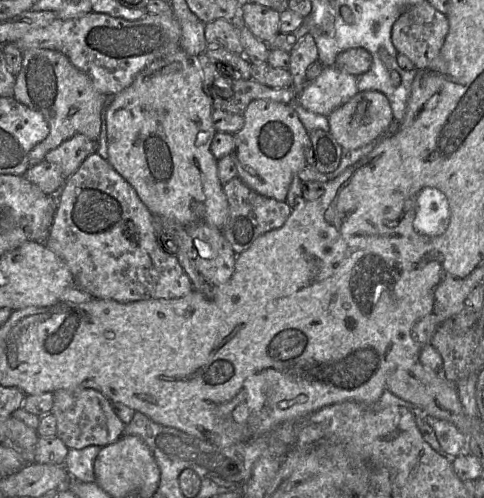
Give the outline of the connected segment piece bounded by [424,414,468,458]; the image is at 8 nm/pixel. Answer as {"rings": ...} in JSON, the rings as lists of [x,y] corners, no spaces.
{"rings":[[[424,414],[425,422],[433,429],[442,449],[443,455],[454,458],[468,451],[468,436],[454,424]]]}

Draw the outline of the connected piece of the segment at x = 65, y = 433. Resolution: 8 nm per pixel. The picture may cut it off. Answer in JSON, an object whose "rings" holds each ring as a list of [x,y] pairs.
{"rings":[[[89,388],[60,389],[53,393],[53,398],[51,413],[57,421],[56,437],[60,438],[68,449],[83,449],[91,445],[103,448],[123,436],[125,424],[114,412],[108,398],[99,391]]]}

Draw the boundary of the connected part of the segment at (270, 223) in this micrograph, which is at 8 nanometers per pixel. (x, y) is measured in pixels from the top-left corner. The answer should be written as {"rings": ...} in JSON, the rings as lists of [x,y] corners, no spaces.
{"rings":[[[238,177],[224,184],[223,191],[228,201],[229,213],[221,231],[236,255],[247,250],[262,234],[283,226],[292,211],[285,201],[258,194]]]}

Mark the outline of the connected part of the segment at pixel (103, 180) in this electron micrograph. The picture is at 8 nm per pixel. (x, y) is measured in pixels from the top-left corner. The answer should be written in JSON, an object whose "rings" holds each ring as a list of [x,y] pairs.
{"rings":[[[97,152],[89,155],[79,166],[76,172],[66,180],[59,191],[58,208],[54,222],[46,241],[46,246],[51,249],[56,256],[61,259],[69,268],[74,282],[88,291],[93,298],[114,300],[119,303],[129,303],[149,299],[176,299],[181,298],[194,291],[192,282],[181,267],[175,255],[166,252],[159,244],[153,227],[153,215],[140,200],[135,189]]]}

